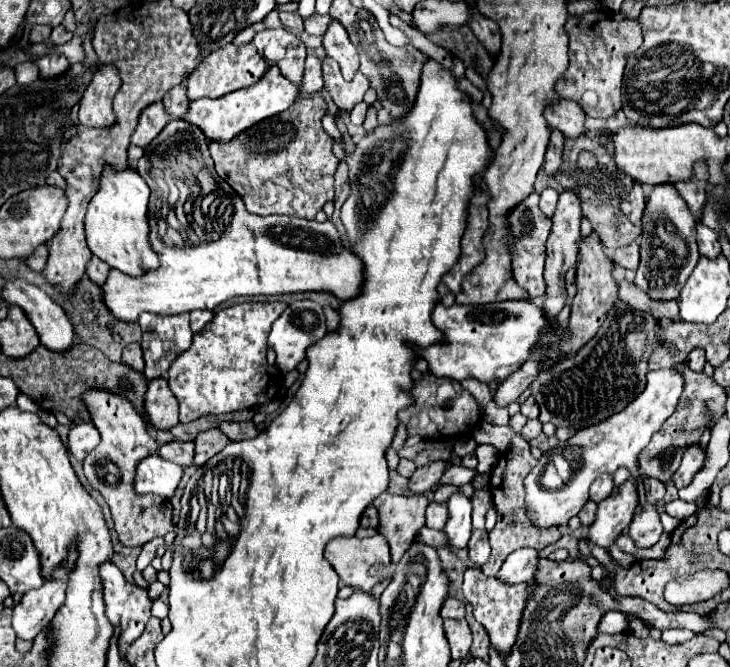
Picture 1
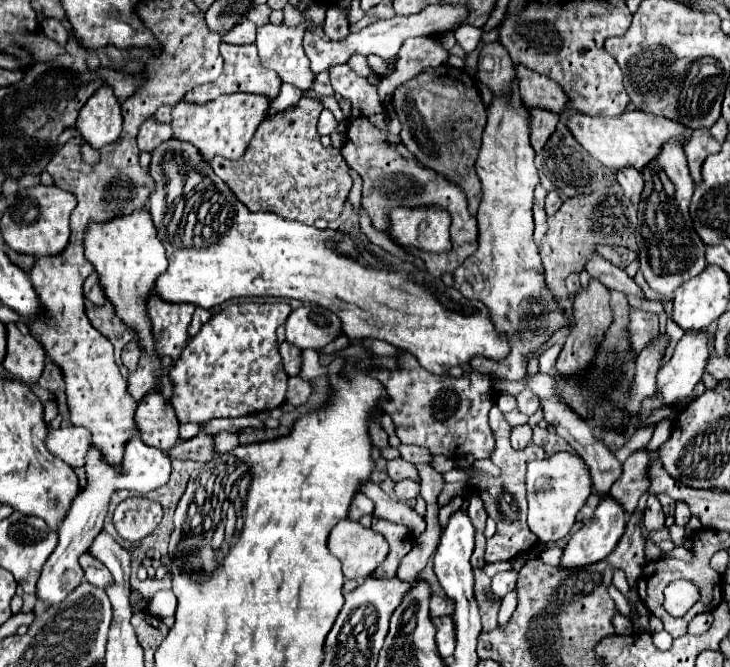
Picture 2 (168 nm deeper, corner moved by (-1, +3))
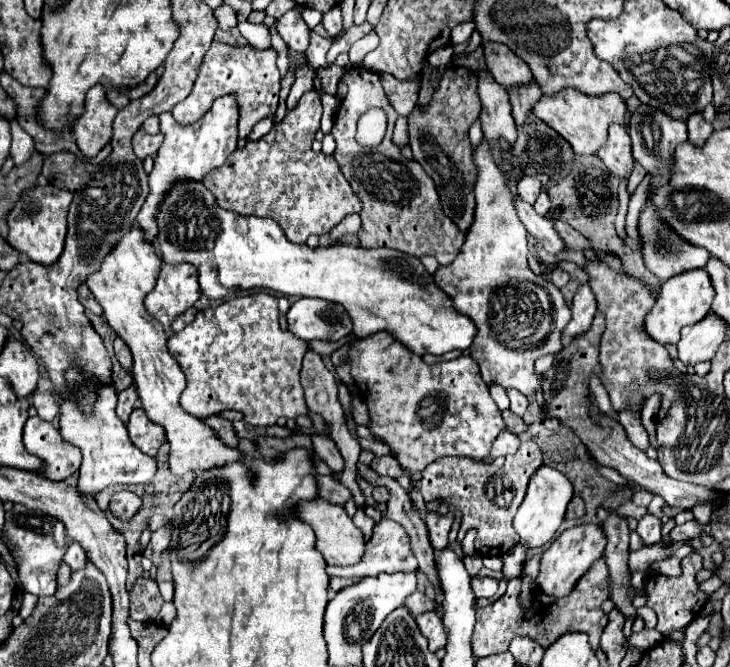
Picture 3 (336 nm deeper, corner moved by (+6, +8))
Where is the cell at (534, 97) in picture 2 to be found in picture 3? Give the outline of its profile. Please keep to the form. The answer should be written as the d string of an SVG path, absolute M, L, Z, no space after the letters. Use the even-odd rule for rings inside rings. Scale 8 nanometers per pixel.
M485 40L481 44L485 48L487 68L501 86L511 90L533 82L531 68L527 68L527 64L523 64L523 60L519 60L519 56L515 56L505 44L485 42Z

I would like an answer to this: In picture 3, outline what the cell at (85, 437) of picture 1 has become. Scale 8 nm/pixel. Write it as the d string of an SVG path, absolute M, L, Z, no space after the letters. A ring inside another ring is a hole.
M39 416L27 420L23 430L23 444L29 454L35 454L45 462L43 476L51 480L65 480L79 470L79 448L67 444L67 440L59 436L59 430Z

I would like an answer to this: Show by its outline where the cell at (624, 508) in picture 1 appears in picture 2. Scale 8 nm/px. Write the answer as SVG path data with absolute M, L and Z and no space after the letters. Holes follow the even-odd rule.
M604 497L590 523L570 537L564 547L560 567L578 569L606 559L620 541L624 525L626 519L622 517L622 509L618 509L610 497Z

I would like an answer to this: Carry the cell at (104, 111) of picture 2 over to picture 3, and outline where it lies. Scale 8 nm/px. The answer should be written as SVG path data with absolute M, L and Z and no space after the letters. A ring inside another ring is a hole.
M93 86L83 104L83 114L75 118L73 122L73 134L79 150L93 158L99 154L103 146L109 144L111 140L111 124L117 114L117 108L107 100L105 88L103 86Z

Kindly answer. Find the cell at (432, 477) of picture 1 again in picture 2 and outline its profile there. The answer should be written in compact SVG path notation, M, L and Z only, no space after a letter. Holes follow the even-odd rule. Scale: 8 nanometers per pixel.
M404 479L404 481L398 481L394 485L394 495L398 501L404 501L404 503L410 503L414 501L416 493L420 489L420 483L418 481L412 481L412 479Z

